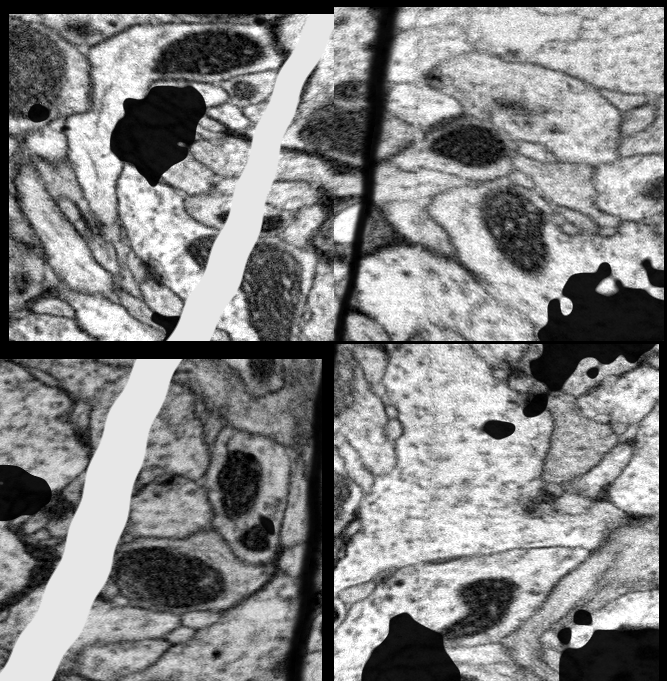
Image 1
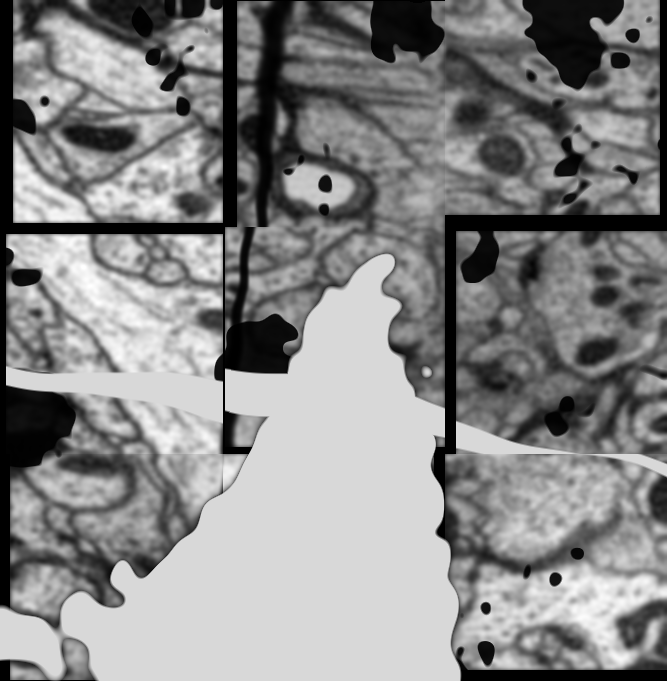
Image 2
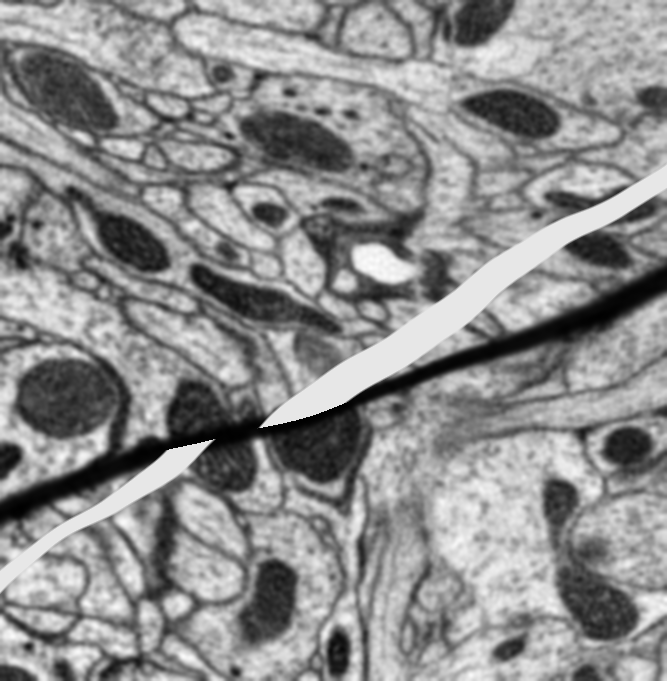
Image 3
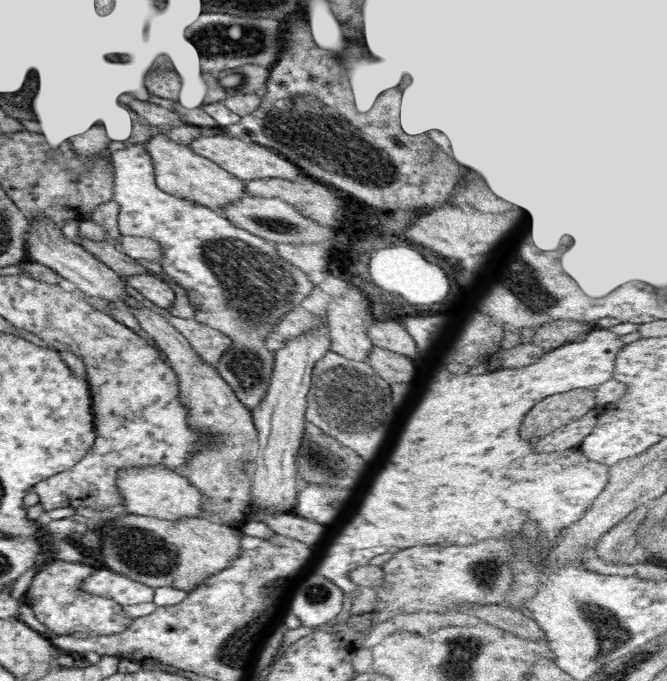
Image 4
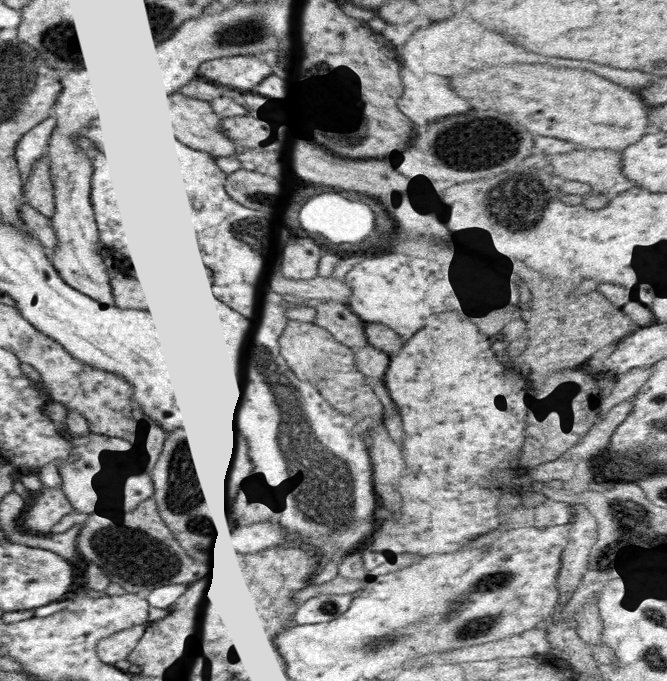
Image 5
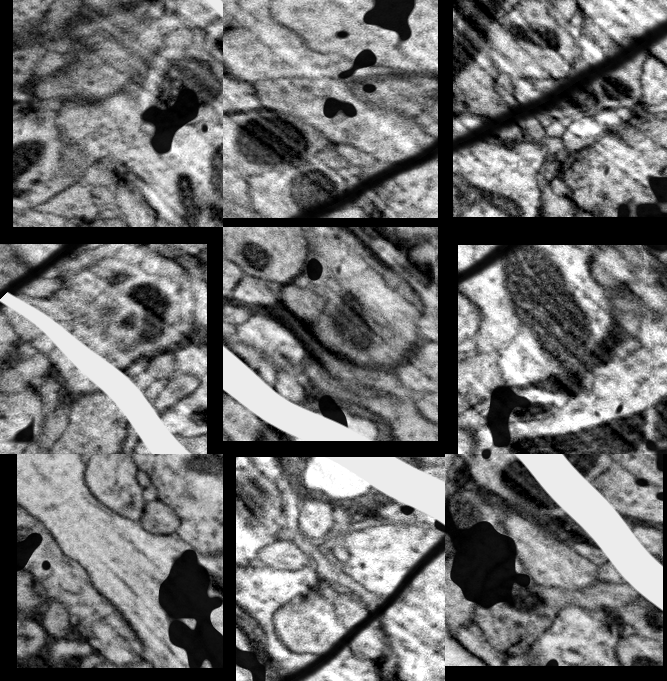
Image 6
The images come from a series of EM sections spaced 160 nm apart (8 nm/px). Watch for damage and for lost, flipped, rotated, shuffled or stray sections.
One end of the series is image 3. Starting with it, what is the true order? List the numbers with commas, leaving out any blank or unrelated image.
3, 4, 1, 5, 6, 2

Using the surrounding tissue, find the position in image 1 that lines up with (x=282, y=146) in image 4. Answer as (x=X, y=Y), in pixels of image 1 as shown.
(x=300, y=149)

